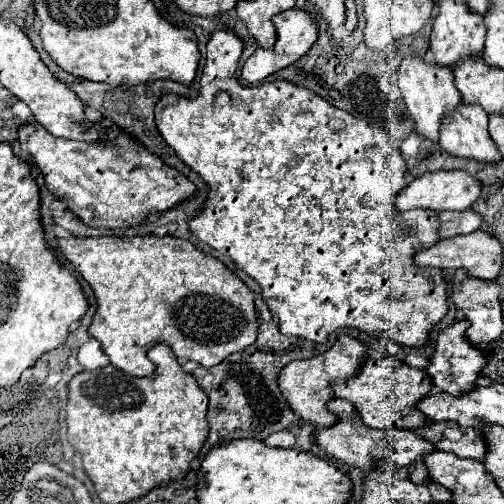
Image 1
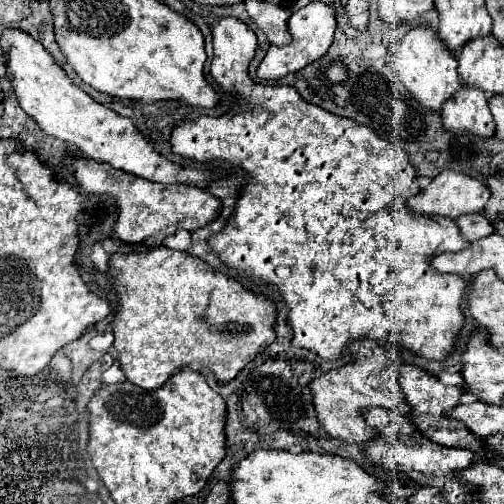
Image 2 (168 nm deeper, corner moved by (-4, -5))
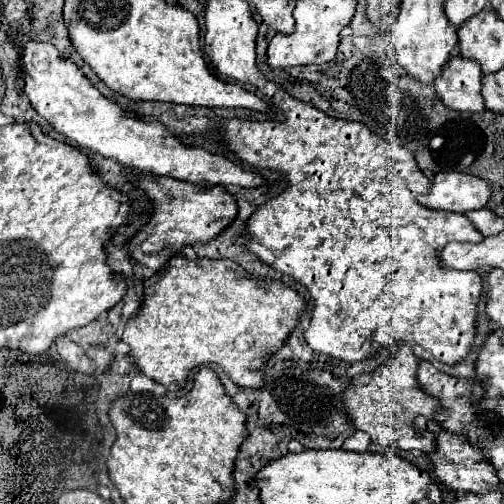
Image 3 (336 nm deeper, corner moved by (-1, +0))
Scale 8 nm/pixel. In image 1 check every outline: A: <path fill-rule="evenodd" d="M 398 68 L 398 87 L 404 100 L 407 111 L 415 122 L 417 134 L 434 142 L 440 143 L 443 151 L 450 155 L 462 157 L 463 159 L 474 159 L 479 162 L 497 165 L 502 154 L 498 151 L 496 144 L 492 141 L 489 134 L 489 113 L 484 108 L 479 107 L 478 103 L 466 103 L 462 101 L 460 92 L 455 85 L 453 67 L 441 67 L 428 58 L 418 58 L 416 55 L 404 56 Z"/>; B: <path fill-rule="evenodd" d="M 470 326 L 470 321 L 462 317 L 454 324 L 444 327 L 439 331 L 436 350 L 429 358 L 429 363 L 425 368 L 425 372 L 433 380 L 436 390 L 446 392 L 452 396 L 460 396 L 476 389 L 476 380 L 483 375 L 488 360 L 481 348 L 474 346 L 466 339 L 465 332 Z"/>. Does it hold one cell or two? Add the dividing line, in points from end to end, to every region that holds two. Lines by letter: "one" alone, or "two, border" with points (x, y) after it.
A: two, border (462, 101), (441, 121), (437, 140)
B: one

